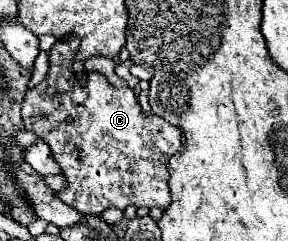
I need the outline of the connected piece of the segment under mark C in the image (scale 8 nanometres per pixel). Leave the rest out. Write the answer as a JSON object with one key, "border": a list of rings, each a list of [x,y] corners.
{"border":[[[79,39],[57,41],[49,53],[49,75],[35,89],[25,93],[21,119],[25,131],[41,137],[53,151],[61,167],[67,191],[55,195],[81,213],[101,215],[109,207],[169,207],[169,171],[167,161],[181,147],[181,133],[163,117],[145,115],[133,89],[117,89],[101,77],[87,73],[87,85],[81,87],[69,69]]]}

